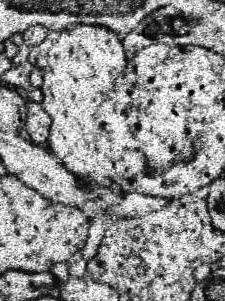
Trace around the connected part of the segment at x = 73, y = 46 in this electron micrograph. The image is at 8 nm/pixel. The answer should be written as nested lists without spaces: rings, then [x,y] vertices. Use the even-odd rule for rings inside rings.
[[[73,26],[59,34],[59,40],[49,50],[49,62],[45,66],[43,110],[51,116],[51,136],[49,146],[53,156],[73,172],[79,180],[91,178],[97,168],[95,152],[95,124],[97,110],[111,90],[117,76],[123,72],[127,56],[119,38],[101,26]]]

